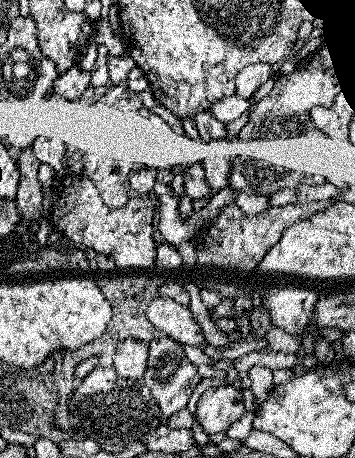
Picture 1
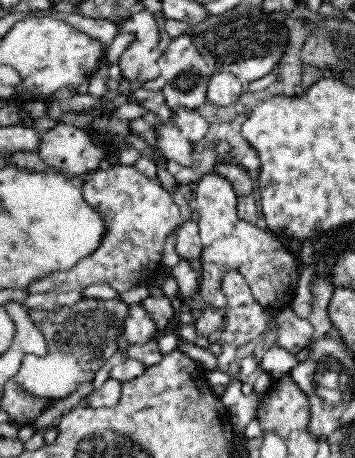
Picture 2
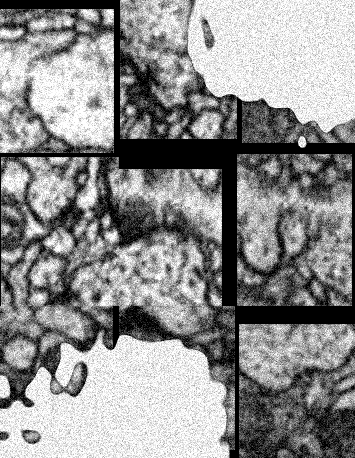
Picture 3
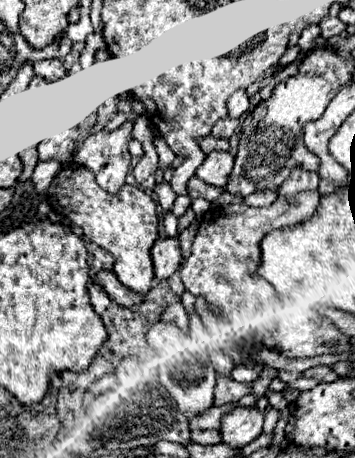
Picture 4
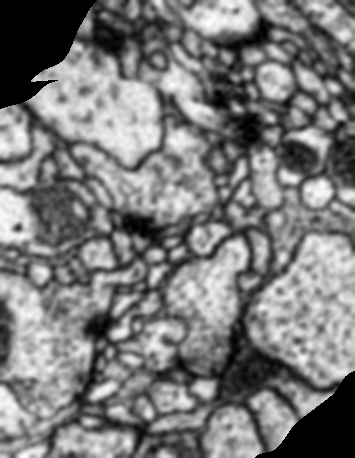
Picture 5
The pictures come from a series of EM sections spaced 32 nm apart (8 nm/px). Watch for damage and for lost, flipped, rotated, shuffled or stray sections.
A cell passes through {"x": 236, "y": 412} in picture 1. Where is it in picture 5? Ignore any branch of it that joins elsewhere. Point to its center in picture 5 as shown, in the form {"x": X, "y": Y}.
{"x": 275, "y": 79}

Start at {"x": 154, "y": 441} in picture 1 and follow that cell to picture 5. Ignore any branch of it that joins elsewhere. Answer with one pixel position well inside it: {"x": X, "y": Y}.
{"x": 308, "y": 80}

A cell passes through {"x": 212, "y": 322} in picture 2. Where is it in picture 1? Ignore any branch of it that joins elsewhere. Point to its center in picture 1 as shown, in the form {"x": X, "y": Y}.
{"x": 143, "y": 182}

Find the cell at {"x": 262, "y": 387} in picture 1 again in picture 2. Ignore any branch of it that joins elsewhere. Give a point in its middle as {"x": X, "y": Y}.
{"x": 96, "y": 88}

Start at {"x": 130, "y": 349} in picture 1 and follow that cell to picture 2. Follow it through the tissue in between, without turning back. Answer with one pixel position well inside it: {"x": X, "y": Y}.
{"x": 223, "y": 89}

